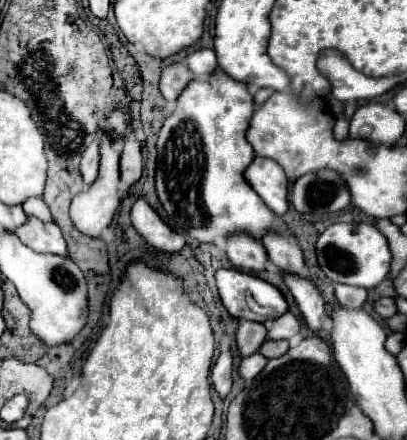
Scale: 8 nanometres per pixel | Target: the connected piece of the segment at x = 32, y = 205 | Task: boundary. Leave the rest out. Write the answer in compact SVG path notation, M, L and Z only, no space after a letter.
M30 198L24 202L24 212L30 216L38 216L40 220L50 220L54 222L54 218L50 216L50 208L46 208L46 202L42 198Z

